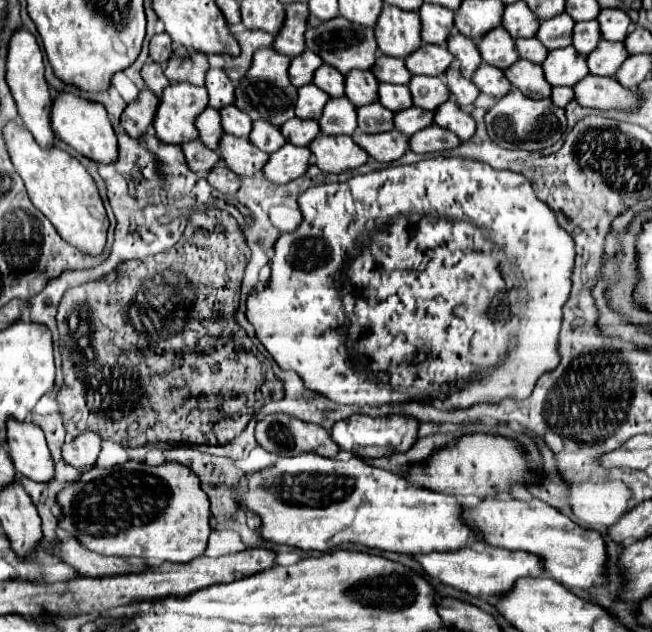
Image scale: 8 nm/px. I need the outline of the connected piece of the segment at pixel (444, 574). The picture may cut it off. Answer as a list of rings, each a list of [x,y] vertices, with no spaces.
[[[483,542],[469,544],[454,552],[430,552],[430,554],[416,554],[414,560],[420,564],[422,572],[430,578],[440,580],[456,590],[462,590],[476,598],[494,598],[502,592],[510,590],[512,584],[522,578],[530,576],[536,578],[542,572],[542,560],[534,554],[522,551],[511,551],[506,548],[492,548]]]

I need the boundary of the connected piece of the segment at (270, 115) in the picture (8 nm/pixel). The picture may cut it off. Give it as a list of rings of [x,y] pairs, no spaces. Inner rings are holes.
[[[258,48],[258,52],[254,52],[254,60],[252,60],[250,72],[246,74],[246,80],[240,80],[236,84],[234,104],[242,112],[246,112],[252,120],[266,120],[274,126],[280,126],[286,120],[294,118],[296,88],[288,80],[288,66],[290,66],[288,56],[278,54],[272,48]]]

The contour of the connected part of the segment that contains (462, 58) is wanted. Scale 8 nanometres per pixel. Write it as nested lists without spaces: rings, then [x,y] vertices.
[[[452,34],[450,40],[446,40],[446,44],[448,44],[448,52],[460,62],[462,76],[470,80],[470,76],[474,74],[474,70],[482,62],[480,52],[478,52],[474,40],[466,38],[466,36],[460,36],[460,34]]]

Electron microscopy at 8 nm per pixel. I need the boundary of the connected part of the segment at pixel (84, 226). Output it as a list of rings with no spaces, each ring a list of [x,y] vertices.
[[[8,122],[2,128],[2,136],[10,160],[24,180],[32,204],[54,224],[54,228],[66,242],[88,254],[100,254],[106,242],[108,218],[98,196],[98,188],[86,168],[58,146],[42,148],[20,122]]]

